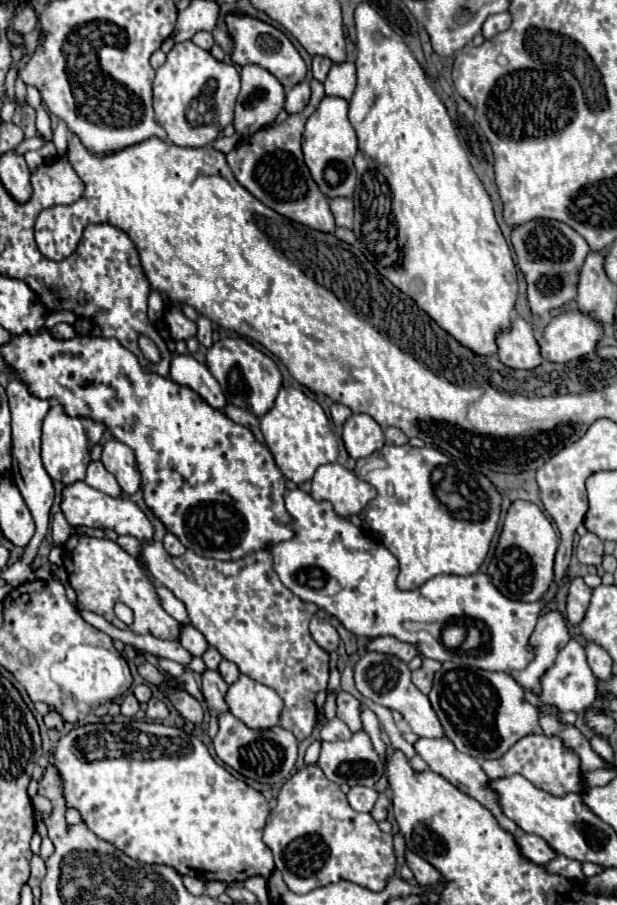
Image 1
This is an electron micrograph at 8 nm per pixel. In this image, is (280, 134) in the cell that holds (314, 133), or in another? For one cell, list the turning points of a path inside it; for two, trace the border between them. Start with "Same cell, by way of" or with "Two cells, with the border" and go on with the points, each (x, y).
Two cells, with the border (326, 94), (321, 99), (317, 109), (307, 119), (301, 139), (305, 165), (309, 168), (309, 173), (319, 188)

